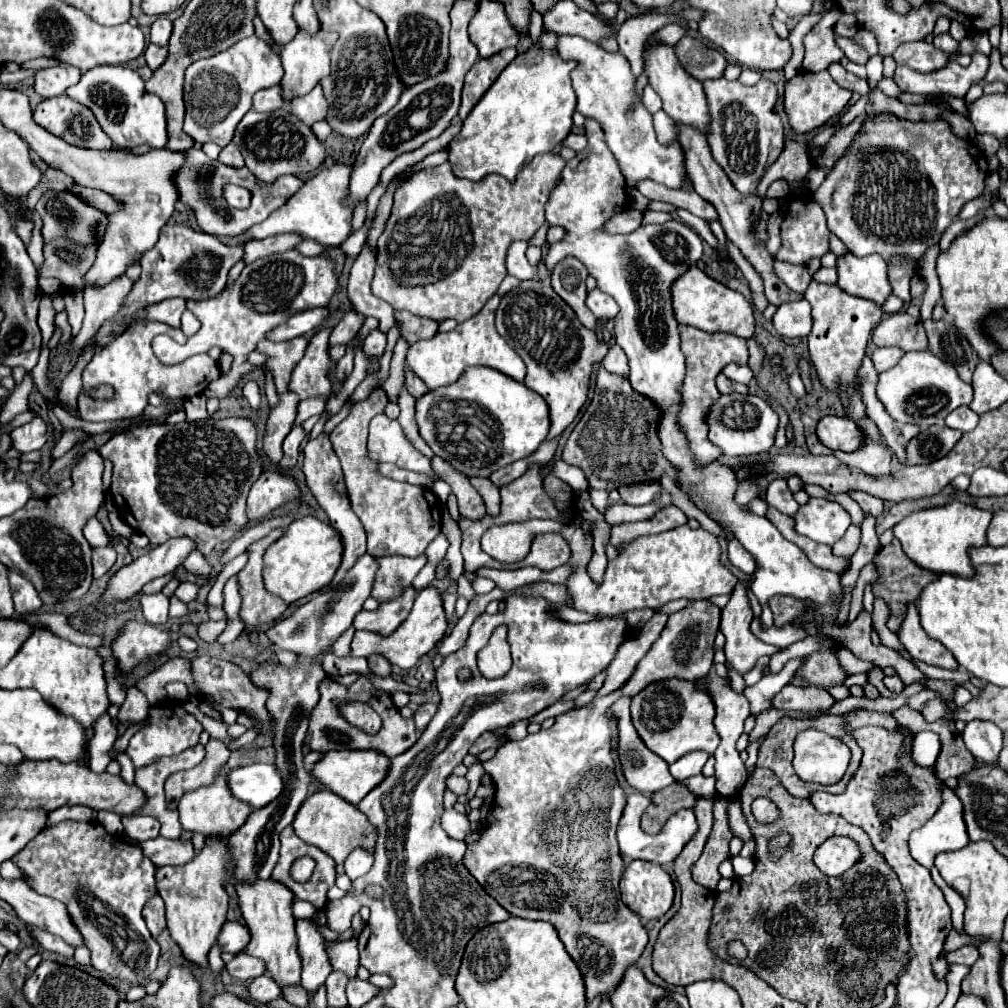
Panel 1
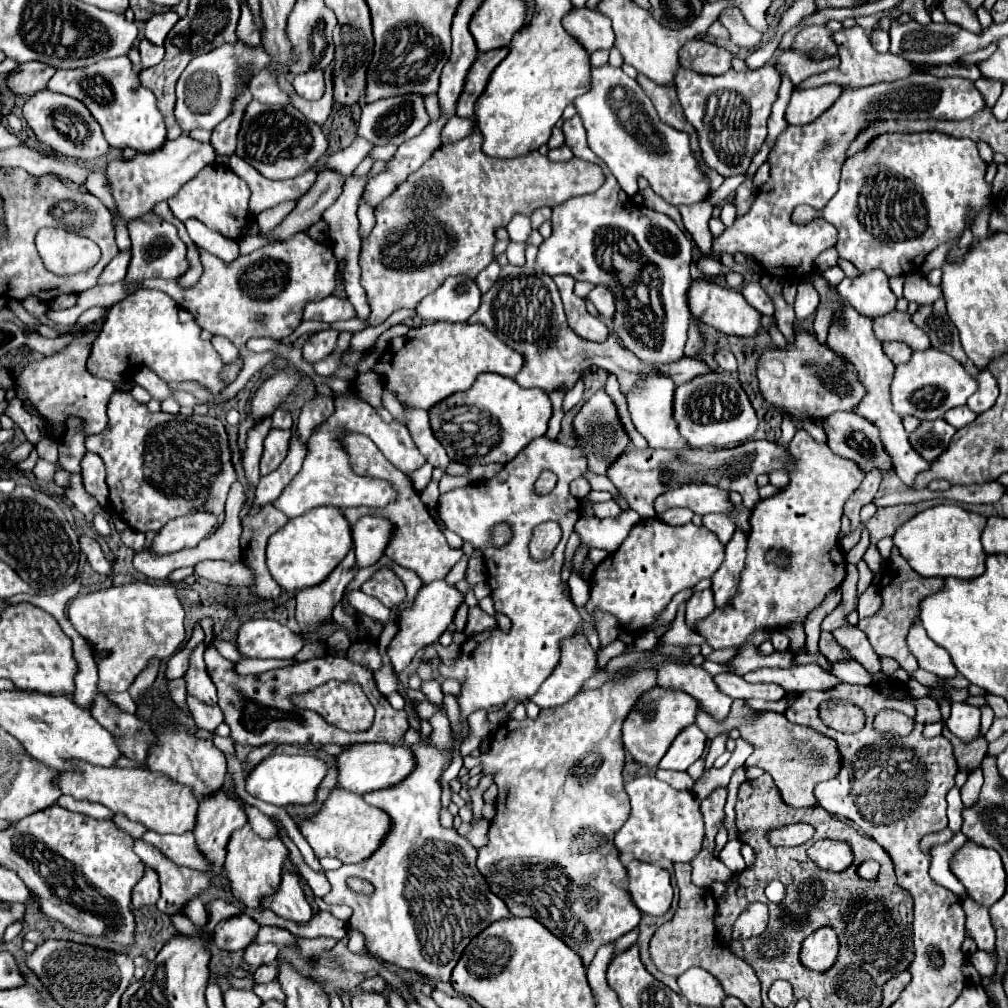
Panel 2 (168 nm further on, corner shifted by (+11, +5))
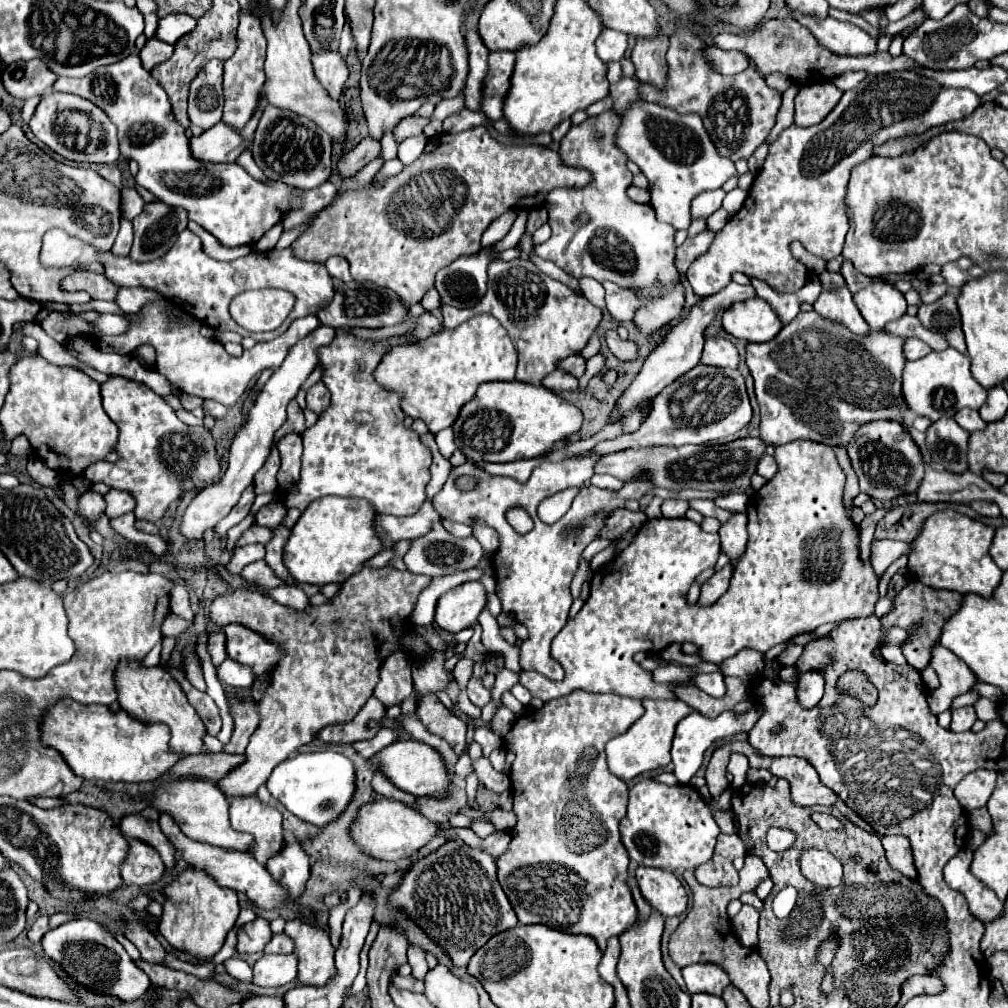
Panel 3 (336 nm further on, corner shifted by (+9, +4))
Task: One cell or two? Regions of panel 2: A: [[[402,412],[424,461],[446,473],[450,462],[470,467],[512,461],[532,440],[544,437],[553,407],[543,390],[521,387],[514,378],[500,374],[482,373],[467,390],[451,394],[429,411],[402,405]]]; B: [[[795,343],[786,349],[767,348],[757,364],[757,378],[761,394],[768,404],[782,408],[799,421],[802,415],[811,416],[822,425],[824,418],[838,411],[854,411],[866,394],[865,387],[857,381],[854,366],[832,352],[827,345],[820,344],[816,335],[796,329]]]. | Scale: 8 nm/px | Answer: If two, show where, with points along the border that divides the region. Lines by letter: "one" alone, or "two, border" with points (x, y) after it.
A: two, border (428, 411), (430, 430), (452, 461)
B: one

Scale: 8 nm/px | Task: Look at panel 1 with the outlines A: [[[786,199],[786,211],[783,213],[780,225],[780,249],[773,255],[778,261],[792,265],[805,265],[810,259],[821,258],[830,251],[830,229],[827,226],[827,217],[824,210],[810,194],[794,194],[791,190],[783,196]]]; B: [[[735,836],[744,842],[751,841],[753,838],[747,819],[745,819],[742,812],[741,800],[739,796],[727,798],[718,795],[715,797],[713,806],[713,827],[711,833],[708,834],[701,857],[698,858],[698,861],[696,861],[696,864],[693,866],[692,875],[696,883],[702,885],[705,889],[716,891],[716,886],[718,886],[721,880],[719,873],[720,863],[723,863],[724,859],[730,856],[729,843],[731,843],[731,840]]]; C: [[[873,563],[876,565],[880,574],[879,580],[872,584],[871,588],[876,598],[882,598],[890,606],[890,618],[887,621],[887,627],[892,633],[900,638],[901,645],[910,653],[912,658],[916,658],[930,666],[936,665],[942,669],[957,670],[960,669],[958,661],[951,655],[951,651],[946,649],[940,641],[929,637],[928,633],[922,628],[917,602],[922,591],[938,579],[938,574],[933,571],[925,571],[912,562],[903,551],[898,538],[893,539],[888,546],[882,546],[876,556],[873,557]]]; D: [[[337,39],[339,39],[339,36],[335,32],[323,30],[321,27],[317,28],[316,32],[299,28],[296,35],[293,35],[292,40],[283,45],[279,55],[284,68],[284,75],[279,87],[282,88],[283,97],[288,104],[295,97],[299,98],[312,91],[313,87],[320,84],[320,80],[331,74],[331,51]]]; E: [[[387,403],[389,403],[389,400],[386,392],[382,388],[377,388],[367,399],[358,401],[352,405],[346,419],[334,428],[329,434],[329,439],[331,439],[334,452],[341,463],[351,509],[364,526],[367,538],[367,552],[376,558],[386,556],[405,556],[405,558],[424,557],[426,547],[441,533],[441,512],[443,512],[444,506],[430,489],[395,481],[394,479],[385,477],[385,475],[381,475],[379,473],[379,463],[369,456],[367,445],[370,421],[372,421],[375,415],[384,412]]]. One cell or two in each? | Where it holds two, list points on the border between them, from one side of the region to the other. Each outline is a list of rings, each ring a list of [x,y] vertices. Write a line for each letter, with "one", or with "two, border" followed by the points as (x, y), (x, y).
A: one
B: two, border (729, 798), (727, 804), (728, 824), (731, 832), (735, 835)
C: two, border (916, 604), (912, 603), (907, 608), (897, 633)
D: one
E: one

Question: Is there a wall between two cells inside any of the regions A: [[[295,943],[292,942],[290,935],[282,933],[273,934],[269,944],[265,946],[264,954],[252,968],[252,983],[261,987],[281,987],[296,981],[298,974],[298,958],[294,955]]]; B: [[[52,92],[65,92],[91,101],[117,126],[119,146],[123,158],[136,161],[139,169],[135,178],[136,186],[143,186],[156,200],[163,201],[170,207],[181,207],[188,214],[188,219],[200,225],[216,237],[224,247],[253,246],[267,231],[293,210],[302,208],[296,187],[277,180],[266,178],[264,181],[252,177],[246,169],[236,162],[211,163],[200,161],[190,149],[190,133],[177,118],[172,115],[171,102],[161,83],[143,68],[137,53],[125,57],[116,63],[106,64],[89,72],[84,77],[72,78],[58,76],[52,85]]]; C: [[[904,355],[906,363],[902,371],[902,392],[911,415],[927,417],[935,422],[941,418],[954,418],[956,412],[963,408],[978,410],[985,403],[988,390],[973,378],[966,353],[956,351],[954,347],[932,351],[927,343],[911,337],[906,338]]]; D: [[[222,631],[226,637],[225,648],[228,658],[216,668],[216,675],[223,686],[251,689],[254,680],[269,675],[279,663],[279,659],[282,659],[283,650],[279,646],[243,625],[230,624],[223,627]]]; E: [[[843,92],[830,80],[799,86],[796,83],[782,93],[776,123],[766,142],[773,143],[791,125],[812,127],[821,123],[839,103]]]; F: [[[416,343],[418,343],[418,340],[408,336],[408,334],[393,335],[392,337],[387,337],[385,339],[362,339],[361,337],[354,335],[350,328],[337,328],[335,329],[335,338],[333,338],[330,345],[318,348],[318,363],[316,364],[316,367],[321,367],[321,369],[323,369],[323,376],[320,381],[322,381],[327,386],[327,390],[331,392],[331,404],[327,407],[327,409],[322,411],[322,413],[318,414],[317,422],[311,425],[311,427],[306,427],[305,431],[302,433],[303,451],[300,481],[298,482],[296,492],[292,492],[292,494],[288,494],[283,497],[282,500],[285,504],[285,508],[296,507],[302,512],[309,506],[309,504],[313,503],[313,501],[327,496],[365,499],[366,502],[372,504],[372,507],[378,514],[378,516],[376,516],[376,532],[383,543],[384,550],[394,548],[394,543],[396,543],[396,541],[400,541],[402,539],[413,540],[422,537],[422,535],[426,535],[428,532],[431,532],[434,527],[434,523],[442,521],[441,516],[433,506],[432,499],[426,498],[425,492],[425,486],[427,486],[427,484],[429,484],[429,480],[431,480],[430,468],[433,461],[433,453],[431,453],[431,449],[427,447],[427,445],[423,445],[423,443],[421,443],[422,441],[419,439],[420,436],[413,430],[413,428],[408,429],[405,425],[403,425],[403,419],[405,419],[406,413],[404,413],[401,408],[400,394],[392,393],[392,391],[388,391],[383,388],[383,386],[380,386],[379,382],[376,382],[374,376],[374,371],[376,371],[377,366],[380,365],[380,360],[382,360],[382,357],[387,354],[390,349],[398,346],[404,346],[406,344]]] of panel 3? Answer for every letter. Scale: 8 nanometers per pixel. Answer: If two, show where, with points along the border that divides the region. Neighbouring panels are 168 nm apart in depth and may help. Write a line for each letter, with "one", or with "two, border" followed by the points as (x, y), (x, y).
A: two, border (293, 953), (278, 953), (264, 954)
B: one
C: two, border (931, 349), (919, 358), (906, 360)
D: two, border (228, 658), (246, 664), (250, 668), (254, 679)
E: two, border (800, 86), (793, 100), (794, 124)
F: two, border (426, 498), (420, 508), (413, 514), (401, 516), (378, 514)

